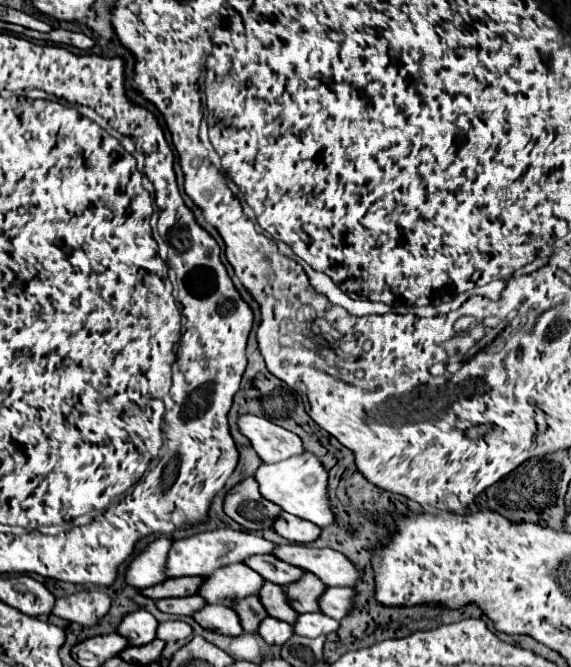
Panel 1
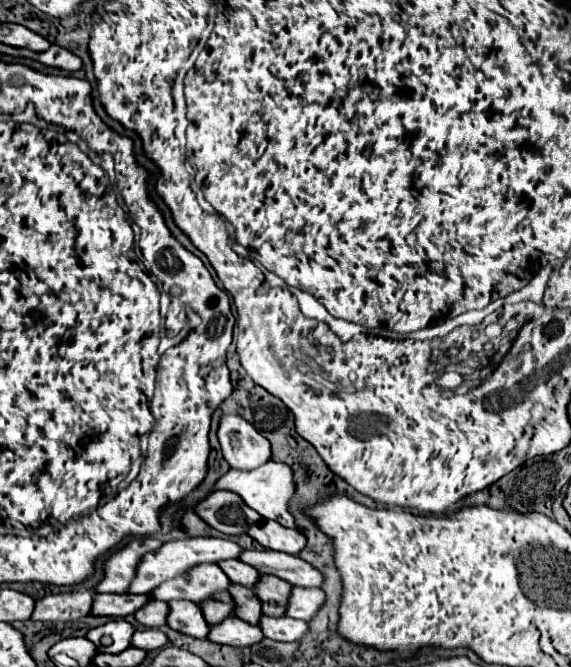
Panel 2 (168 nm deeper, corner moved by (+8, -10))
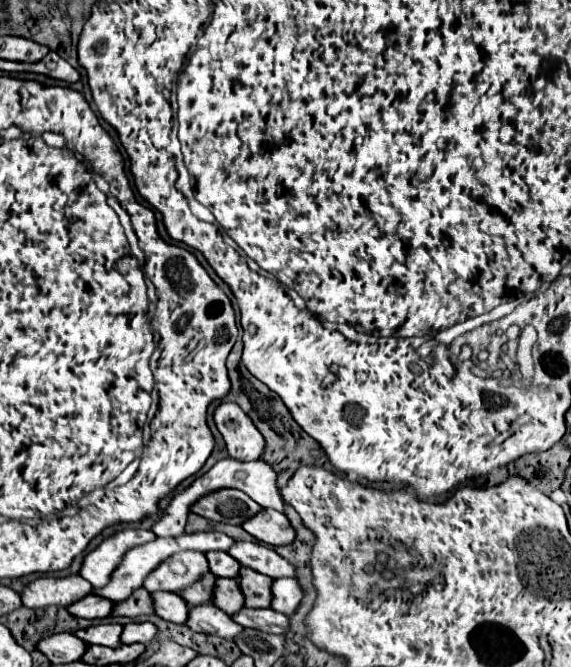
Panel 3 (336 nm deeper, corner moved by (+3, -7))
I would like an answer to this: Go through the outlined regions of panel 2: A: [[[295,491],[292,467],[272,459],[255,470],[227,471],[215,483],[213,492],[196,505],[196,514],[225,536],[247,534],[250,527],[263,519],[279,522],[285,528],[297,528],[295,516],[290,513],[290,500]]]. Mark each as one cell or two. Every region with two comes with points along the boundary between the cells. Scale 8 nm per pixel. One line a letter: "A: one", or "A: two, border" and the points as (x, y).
A: two, border (213, 491), (217, 489), (235, 491), (245, 503), (263, 518)

